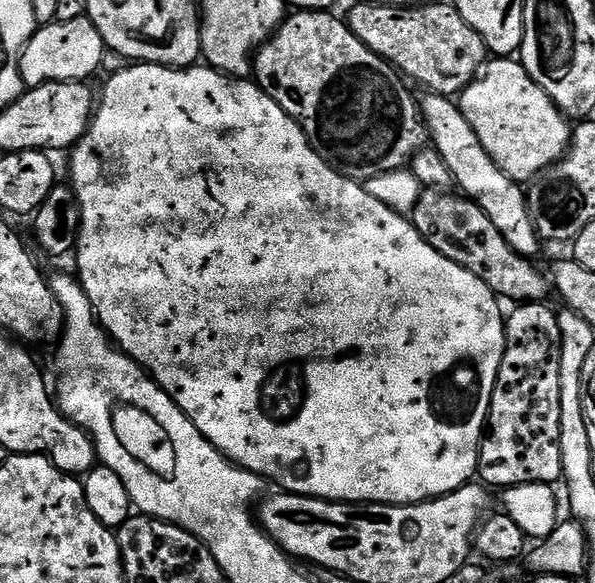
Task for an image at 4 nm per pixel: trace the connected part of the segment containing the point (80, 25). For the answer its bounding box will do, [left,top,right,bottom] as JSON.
[21,16,107,87]

